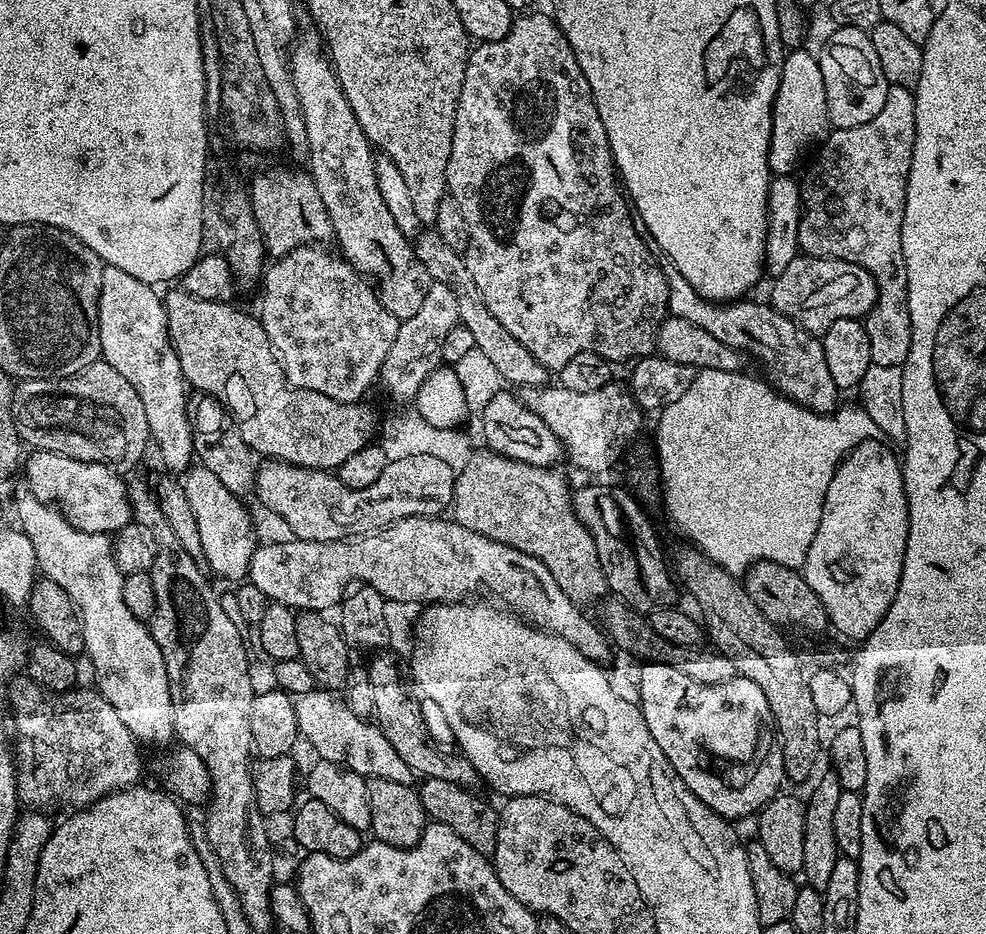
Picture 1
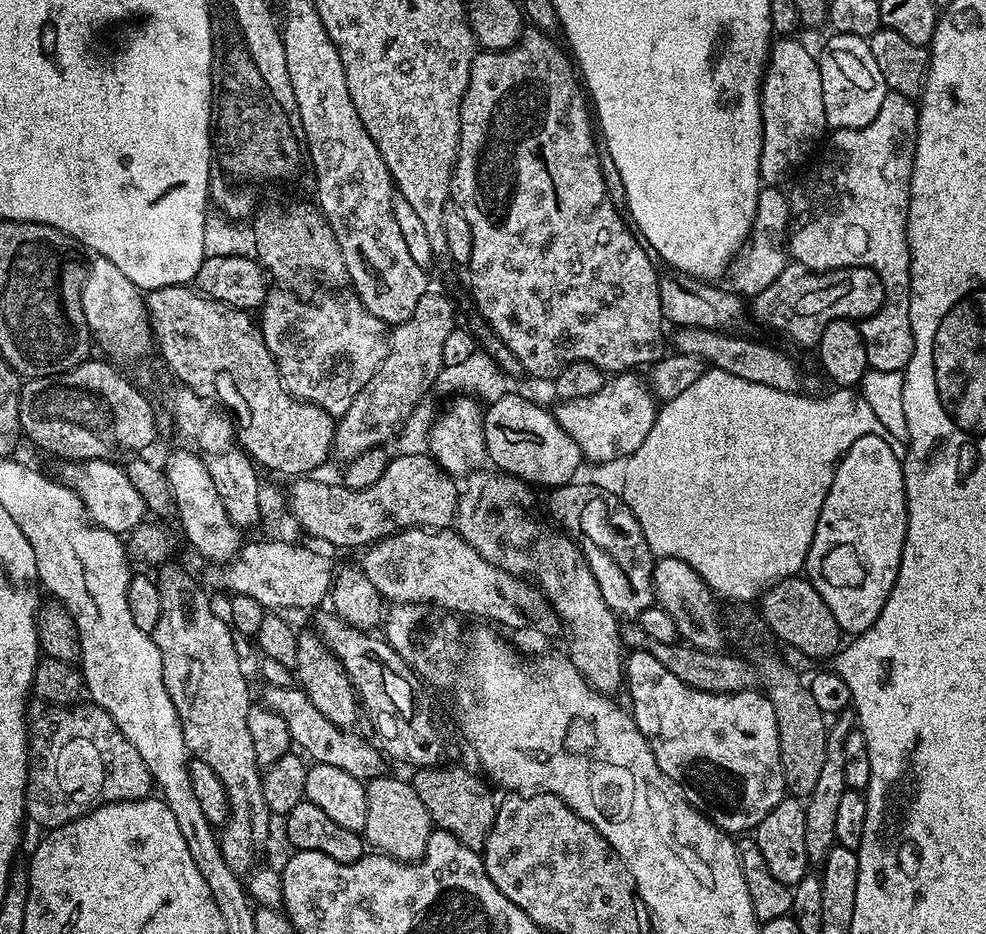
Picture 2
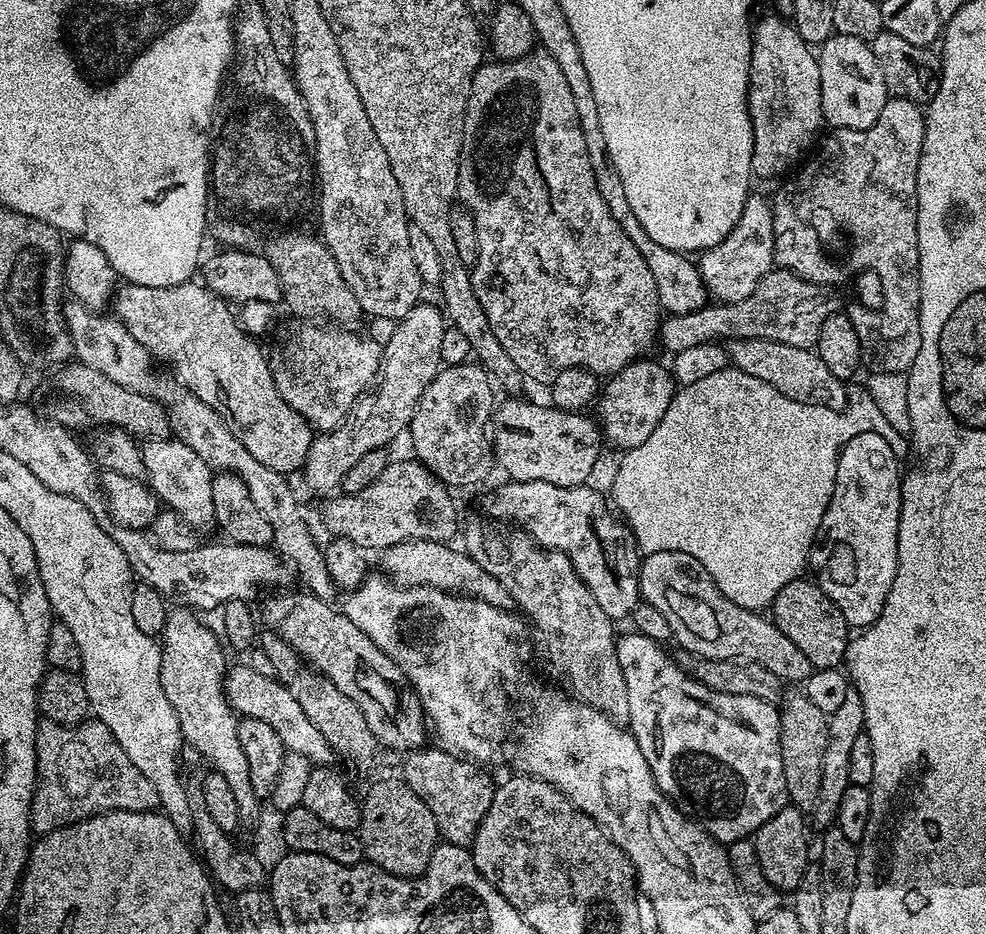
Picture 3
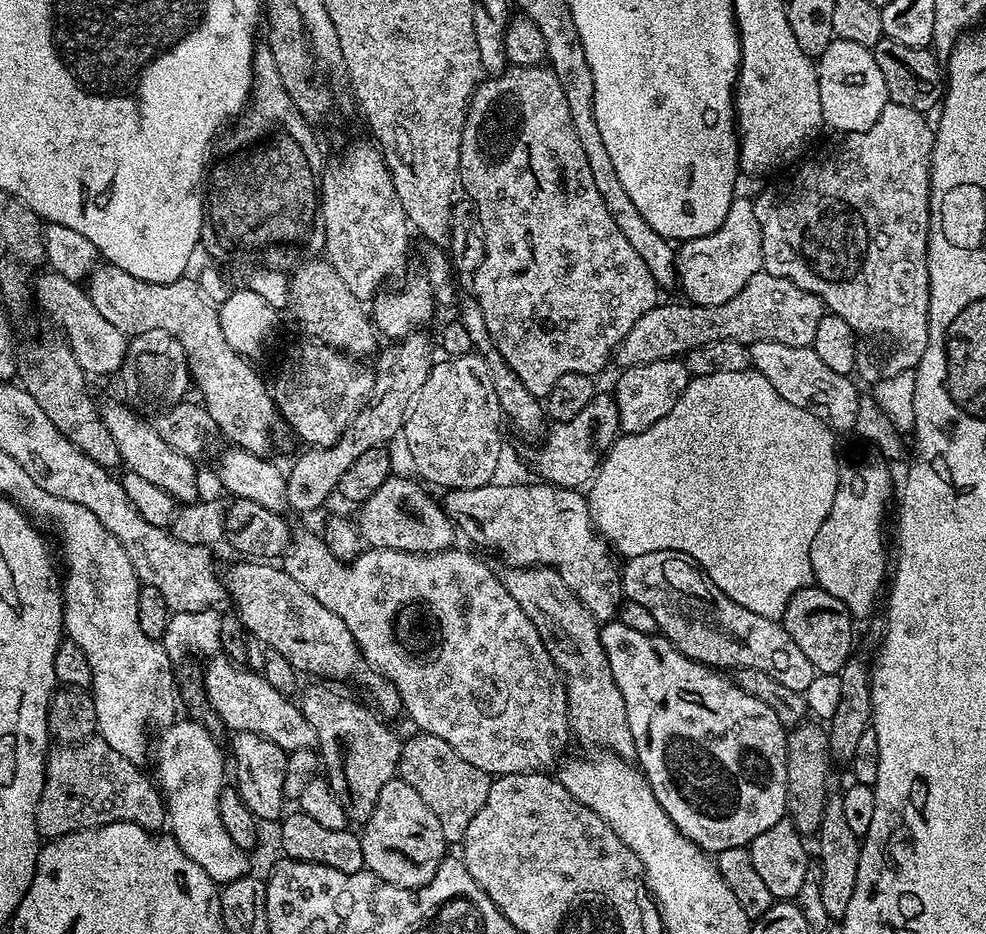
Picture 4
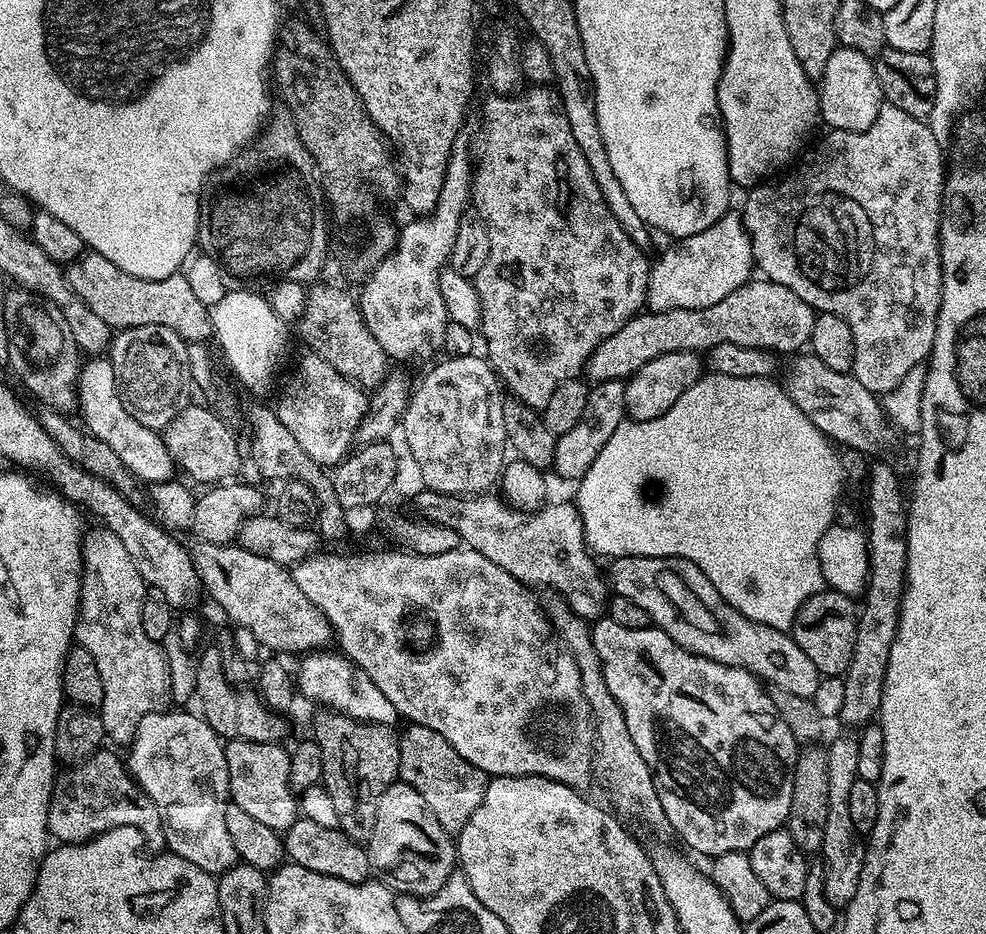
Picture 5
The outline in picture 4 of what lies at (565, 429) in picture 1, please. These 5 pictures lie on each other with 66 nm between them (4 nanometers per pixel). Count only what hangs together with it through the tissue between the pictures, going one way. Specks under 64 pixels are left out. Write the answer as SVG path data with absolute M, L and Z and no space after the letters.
M673 358L646 362L625 368L616 380L616 405L618 406L618 422L621 433L633 436L642 430L650 430L654 422L666 418L670 410L674 410L674 402L678 402L680 395L686 390L690 379L688 367L683 359Z

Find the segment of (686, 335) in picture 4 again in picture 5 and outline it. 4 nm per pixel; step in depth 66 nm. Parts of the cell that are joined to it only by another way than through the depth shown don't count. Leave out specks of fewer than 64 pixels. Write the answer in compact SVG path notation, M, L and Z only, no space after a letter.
M753 278L742 286L722 298L711 306L699 308L698 310L686 310L685 308L668 308L666 311L648 310L637 313L628 320L626 326L616 331L609 339L598 346L586 365L586 374L593 379L593 383L610 380L626 380L633 373L637 372L646 362L653 361L666 353L678 352L707 352L714 346L723 342L733 342L736 346L746 349L763 348L765 352L779 354L796 354L801 351L800 347L808 344L810 334L814 330L814 322L817 313L794 294L786 286L767 278Z

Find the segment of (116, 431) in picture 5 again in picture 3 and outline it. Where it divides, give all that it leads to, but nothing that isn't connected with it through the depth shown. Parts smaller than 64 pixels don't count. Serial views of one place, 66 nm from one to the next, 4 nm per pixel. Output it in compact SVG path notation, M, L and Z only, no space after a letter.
M165 438L162 440L148 440L142 448L144 454L144 470L146 473L147 483L150 485L153 492L156 493L161 505L167 506L171 511L178 513L193 530L200 528L213 527L216 524L216 514L214 512L214 494L212 493L212 478L214 475L213 469L206 466L206 462L202 462L202 458L198 458L198 454L194 454L194 450L190 450L190 446L186 446L182 441L175 438Z

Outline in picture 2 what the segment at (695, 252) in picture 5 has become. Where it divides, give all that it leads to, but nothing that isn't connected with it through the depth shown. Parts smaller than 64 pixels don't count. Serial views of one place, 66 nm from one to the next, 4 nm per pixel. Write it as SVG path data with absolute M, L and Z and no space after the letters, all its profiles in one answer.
M776 186L761 187L758 194L758 206L756 217L752 223L752 229L740 251L736 253L736 259L730 265L730 277L732 276L731 291L741 298L755 298L790 262L786 241L788 239L788 226L790 223L790 200L787 195L780 193Z

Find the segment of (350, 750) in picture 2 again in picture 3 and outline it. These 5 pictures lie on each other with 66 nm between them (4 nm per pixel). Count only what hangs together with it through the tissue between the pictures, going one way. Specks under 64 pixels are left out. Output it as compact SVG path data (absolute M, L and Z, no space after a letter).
M241 662L237 668L227 669L224 677L224 693L228 705L236 712L237 717L258 718L268 723L278 734L278 738L282 738L288 752L302 754L302 758L306 758L313 766L327 765L331 761L328 759L333 759L333 750L322 736L322 730L318 730L318 726L314 726L314 722L310 722L310 717L302 711L302 706L298 706L291 687L281 684L275 676L258 674L258 670Z

